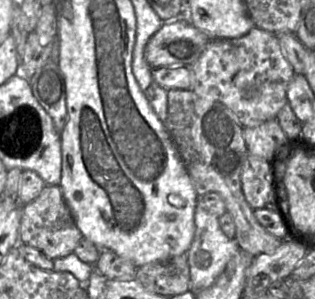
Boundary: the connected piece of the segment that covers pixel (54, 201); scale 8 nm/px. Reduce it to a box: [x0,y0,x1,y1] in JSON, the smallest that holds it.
[19,185,82,260]

